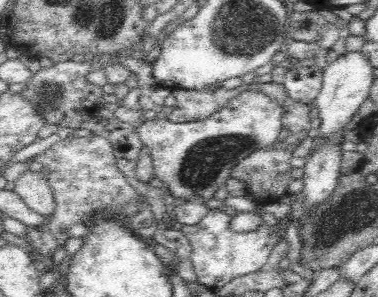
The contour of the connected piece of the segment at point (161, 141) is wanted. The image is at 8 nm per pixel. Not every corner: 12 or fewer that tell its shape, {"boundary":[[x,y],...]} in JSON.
{"boundary":[[244,91],[190,123],[146,120],[155,183],[212,199],[280,137],[283,107]]}

